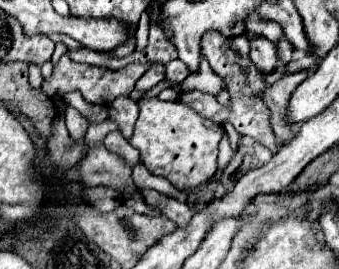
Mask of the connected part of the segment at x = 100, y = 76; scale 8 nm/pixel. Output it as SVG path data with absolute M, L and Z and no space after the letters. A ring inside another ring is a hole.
M63 54L59 58L59 62L53 68L53 74L43 80L41 90L47 96L63 96L63 94L71 92L71 90L81 90L83 98L91 104L111 104L117 96L121 94L131 94L131 90L135 88L135 82L151 68L151 62L145 64L129 64L125 68L119 68L115 72L107 70L107 68L99 68L99 66L89 66L89 64L77 64L71 62L71 58L67 58L67 54Z

